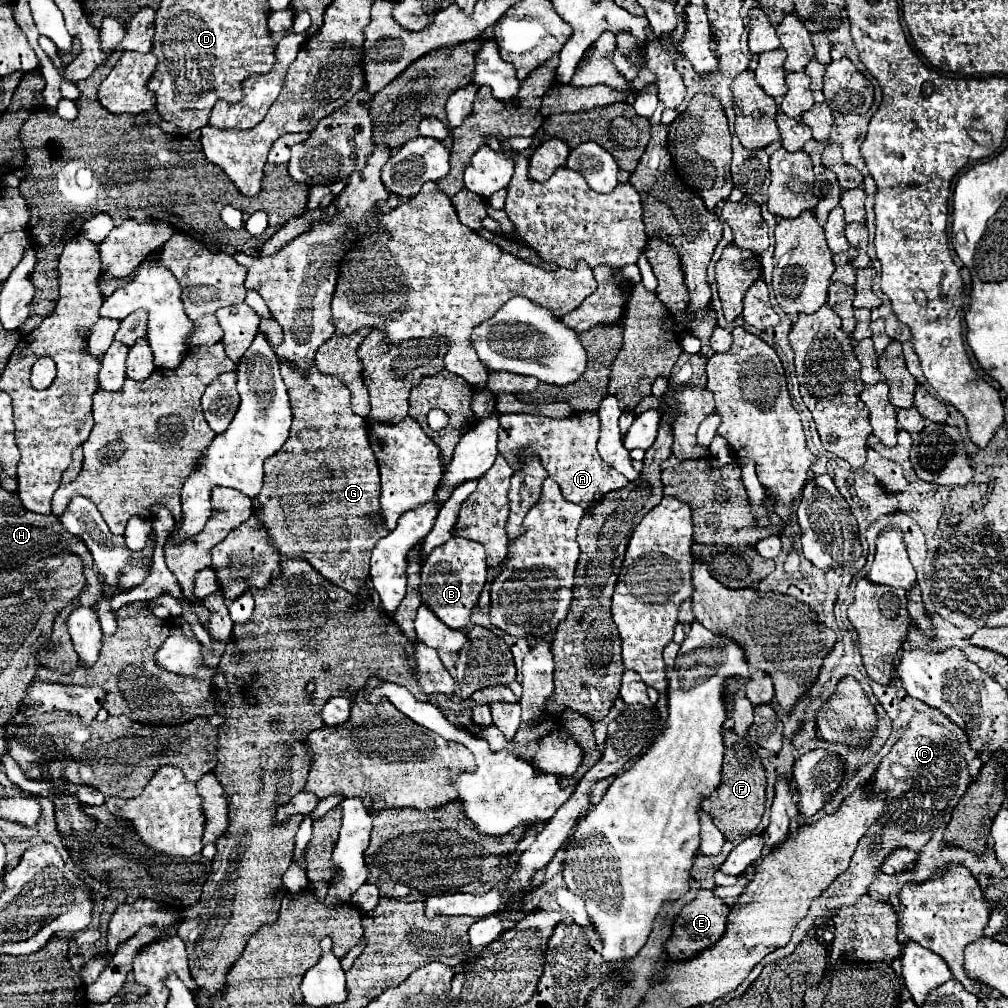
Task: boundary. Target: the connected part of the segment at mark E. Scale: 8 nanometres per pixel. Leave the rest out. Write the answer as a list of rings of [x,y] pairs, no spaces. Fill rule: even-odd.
[[[699,890],[697,898],[683,906],[683,912],[675,918],[671,938],[665,942],[665,952],[671,960],[687,960],[693,958],[697,952],[713,946],[717,938],[725,932],[725,916],[729,912],[729,906],[717,898],[711,890]]]

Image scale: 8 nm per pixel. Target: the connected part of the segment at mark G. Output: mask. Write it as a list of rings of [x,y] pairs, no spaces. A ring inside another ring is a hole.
[[[281,358],[281,376],[289,392],[293,408],[293,424],[287,442],[279,452],[265,460],[265,478],[259,494],[263,522],[269,528],[269,536],[279,546],[283,556],[307,560],[321,576],[335,586],[357,594],[369,574],[369,558],[375,542],[387,534],[379,514],[379,464],[369,444],[367,424],[361,416],[353,414],[349,404],[347,386],[337,376],[323,376],[311,364],[301,372],[295,364]],[[329,506],[331,516],[315,516],[315,508]]]

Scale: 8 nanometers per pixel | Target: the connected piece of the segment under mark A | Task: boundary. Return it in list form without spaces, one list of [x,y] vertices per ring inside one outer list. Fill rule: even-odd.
[[[597,412],[573,414],[565,420],[553,420],[533,414],[501,414],[499,416],[499,452],[509,460],[511,468],[517,470],[519,462],[531,454],[541,458],[541,464],[549,476],[561,486],[567,500],[573,500],[589,512],[607,492],[623,488],[629,480],[617,472],[611,464],[603,462],[597,452],[599,438],[599,416]]]

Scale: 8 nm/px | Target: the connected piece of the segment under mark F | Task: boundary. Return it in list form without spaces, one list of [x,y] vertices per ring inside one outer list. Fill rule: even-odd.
[[[723,728],[723,742],[725,742],[725,758],[723,758],[723,778],[715,792],[701,802],[703,810],[711,814],[715,826],[723,832],[725,840],[735,840],[737,836],[751,834],[763,816],[765,804],[765,770],[757,752],[751,744],[737,736],[733,728]]]

